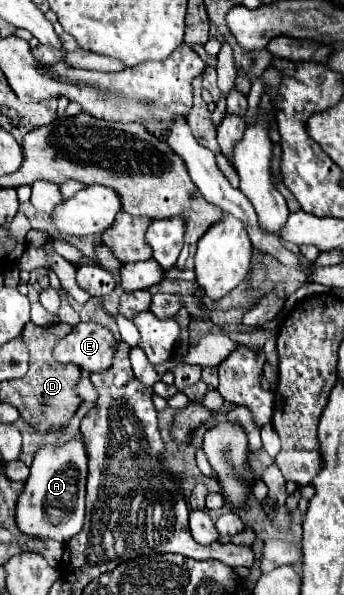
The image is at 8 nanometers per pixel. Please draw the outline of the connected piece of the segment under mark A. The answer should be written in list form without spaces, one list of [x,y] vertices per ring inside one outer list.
[[[75,436],[65,444],[43,444],[33,456],[31,474],[17,504],[17,526],[21,532],[63,544],[81,532],[85,520],[85,480],[87,450],[81,436]]]

